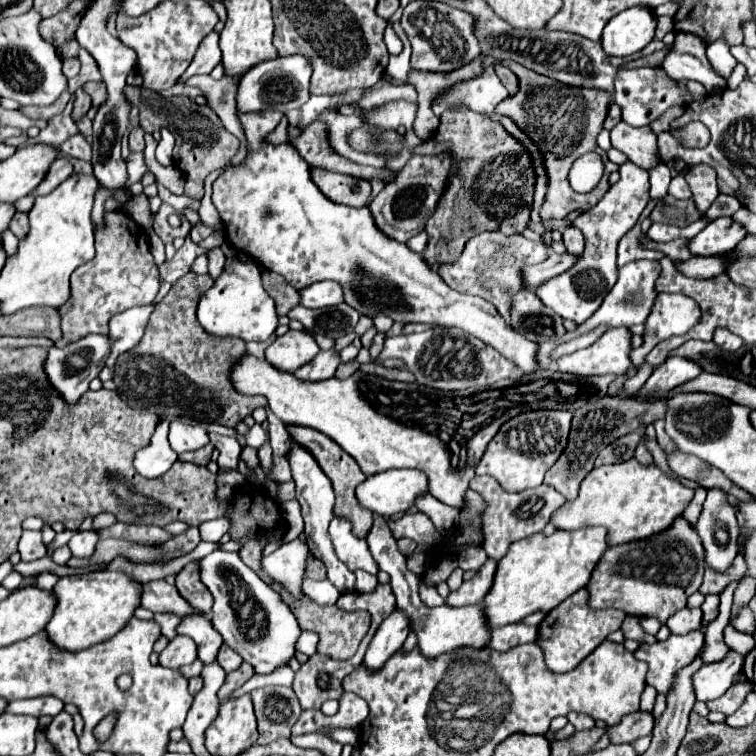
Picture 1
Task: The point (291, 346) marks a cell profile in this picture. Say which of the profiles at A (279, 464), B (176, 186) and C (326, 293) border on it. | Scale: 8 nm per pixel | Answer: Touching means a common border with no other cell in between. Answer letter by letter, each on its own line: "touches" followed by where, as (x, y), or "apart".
A: apart
B: apart
C: apart

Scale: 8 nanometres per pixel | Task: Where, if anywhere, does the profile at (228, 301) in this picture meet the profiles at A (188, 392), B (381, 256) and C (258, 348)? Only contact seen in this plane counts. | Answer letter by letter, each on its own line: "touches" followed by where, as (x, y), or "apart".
A: touches (204, 329)
B: touches (232, 247)
C: touches (260, 341)

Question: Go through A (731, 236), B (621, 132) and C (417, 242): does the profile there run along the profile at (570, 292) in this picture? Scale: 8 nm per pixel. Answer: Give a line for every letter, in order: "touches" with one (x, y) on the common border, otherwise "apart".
A: apart
B: touches (638, 165)
C: apart

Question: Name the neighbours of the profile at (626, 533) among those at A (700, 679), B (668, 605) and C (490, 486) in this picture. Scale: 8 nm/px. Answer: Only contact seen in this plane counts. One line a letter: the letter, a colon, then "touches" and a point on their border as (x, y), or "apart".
A: apart
B: touches (647, 536)
C: touches (555, 510)

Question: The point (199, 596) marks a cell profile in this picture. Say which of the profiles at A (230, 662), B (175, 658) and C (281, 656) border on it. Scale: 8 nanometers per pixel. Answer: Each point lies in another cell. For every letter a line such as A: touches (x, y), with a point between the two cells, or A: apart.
A: apart
B: apart
C: touches (206, 586)

